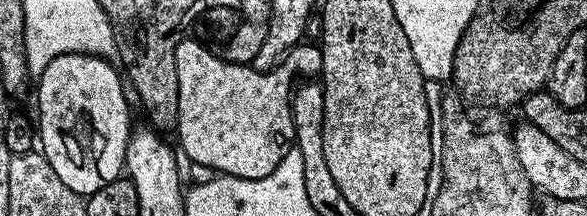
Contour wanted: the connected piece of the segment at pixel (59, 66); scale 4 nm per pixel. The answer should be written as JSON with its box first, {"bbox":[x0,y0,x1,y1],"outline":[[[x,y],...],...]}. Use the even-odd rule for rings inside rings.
{"bbox":[36,54,132,198],"outline":[[[64,54],[48,62],[48,66],[36,80],[36,132],[40,137],[40,151],[52,166],[56,178],[60,178],[60,182],[64,182],[68,190],[83,198],[88,198],[96,190],[108,186],[108,182],[119,179],[126,167],[126,147],[132,135],[130,104],[126,101],[127,89],[124,87],[123,77],[117,67],[113,68],[114,66],[111,61],[100,56]]]}

